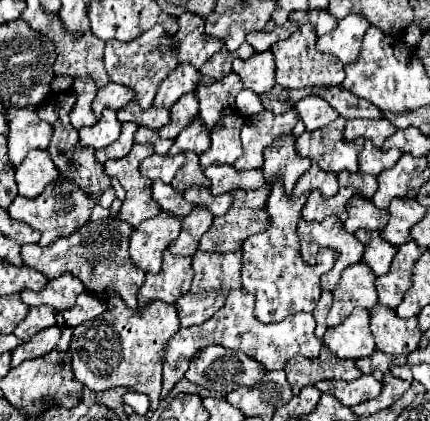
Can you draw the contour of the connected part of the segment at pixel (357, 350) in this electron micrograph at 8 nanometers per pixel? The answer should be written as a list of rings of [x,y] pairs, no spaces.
[[[354,308],[354,312],[336,328],[328,328],[322,344],[340,358],[362,358],[374,352],[374,338],[370,334],[370,312]]]

